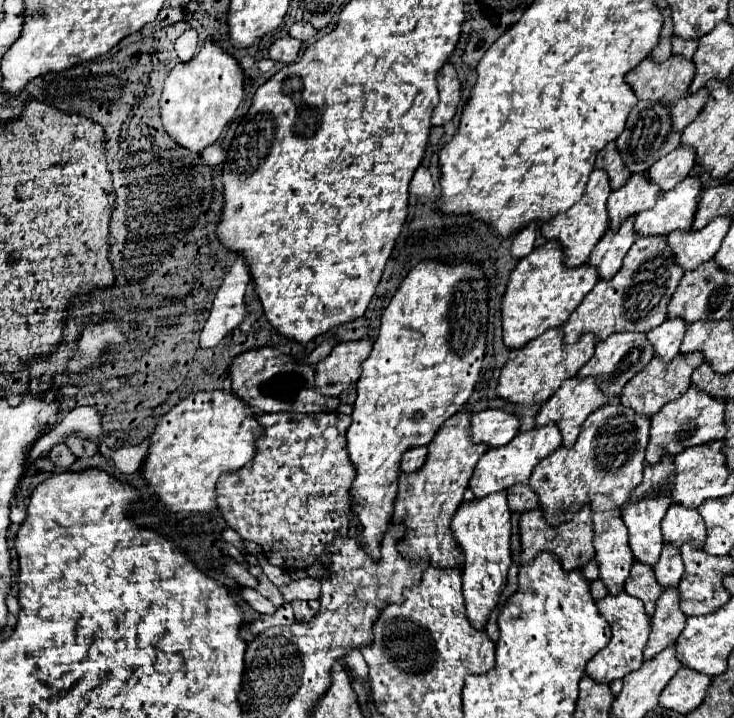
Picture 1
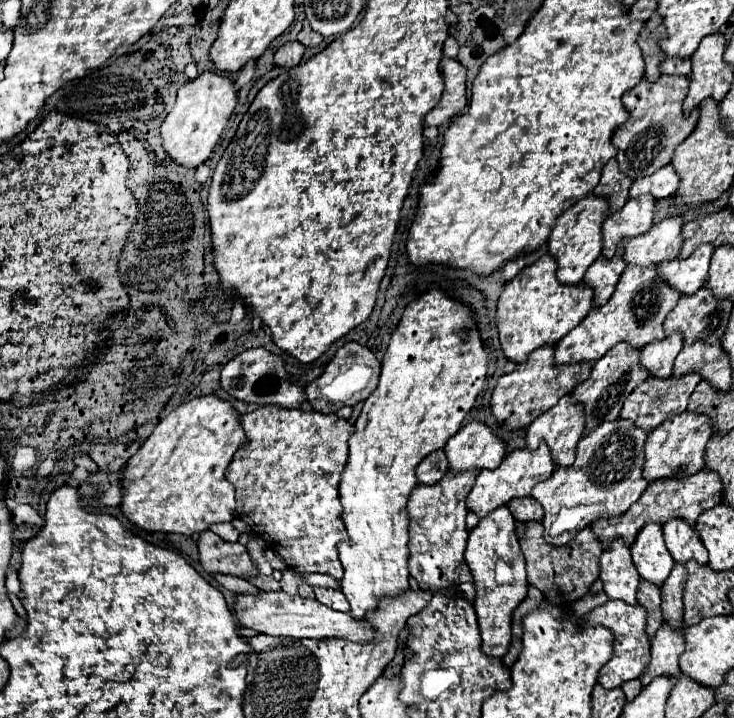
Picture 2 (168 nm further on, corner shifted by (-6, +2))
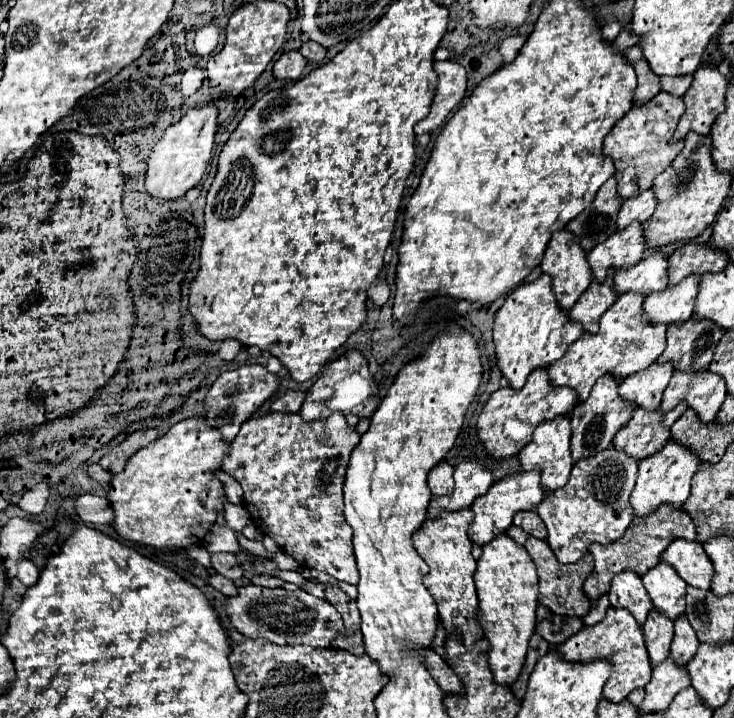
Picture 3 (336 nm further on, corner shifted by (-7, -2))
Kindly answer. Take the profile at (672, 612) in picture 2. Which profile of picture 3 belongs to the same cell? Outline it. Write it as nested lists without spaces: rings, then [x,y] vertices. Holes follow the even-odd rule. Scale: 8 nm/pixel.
[[[676,617],[674,619],[674,639],[672,639],[672,647],[670,647],[670,655],[678,665],[686,665],[692,659],[692,653],[696,653],[696,645],[698,645],[698,637],[694,633],[694,629],[690,627],[688,619]]]

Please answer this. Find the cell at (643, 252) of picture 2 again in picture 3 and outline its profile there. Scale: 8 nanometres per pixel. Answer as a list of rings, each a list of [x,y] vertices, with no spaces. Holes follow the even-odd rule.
[[[652,251],[636,265],[618,269],[614,273],[614,289],[618,293],[638,291],[642,295],[648,295],[652,291],[666,289],[666,285],[668,285],[668,257],[662,251]]]

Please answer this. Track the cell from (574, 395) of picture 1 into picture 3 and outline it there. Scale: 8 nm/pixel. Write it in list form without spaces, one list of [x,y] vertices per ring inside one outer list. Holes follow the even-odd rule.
[[[558,415],[554,419],[548,419],[544,423],[540,423],[536,427],[536,431],[534,431],[532,441],[518,453],[522,469],[530,471],[530,469],[538,467],[542,471],[542,485],[544,485],[546,493],[552,491],[552,489],[558,489],[558,487],[566,485],[566,481],[570,477],[570,471],[572,471],[572,465],[574,465],[574,459],[570,455],[570,435],[572,435],[570,417]]]

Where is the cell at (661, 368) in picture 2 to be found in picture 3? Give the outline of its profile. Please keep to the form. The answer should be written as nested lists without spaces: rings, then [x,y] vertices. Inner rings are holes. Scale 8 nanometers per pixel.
[[[652,363],[648,369],[642,369],[620,383],[620,397],[644,407],[644,409],[658,409],[662,401],[662,393],[674,373],[672,363]]]

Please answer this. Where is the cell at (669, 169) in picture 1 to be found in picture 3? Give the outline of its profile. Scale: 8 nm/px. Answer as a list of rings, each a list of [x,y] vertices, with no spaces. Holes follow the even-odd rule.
[[[646,189],[644,193],[638,193],[632,199],[626,199],[622,203],[622,209],[618,213],[618,229],[624,229],[632,221],[648,221],[656,209],[656,195],[654,189]]]

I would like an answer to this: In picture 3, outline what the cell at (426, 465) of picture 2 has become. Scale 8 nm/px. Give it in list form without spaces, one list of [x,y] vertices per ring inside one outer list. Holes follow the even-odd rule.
[[[440,461],[430,473],[428,473],[428,487],[434,495],[448,495],[452,493],[452,465],[446,461]]]

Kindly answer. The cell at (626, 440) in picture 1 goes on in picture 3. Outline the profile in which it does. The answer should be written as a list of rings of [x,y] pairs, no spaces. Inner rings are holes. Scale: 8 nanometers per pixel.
[[[610,445],[592,457],[576,461],[568,483],[540,501],[538,515],[548,529],[546,541],[560,563],[576,563],[588,551],[590,543],[606,545],[626,531],[634,519],[630,493],[636,483],[636,473],[638,461]]]

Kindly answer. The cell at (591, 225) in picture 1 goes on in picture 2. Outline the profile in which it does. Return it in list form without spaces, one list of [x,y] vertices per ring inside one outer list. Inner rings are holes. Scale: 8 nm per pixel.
[[[587,195],[585,199],[577,201],[571,209],[561,213],[555,221],[553,233],[549,235],[547,249],[549,255],[557,261],[557,279],[563,285],[579,283],[589,269],[589,265],[601,255],[601,225],[605,221],[607,201],[603,197]]]

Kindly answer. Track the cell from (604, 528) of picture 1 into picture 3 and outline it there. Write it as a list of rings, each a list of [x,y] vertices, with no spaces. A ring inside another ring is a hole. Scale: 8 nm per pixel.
[[[630,569],[614,575],[614,579],[610,581],[608,599],[610,599],[612,607],[628,609],[640,625],[644,625],[648,611],[652,609],[652,601],[642,585],[640,575]]]

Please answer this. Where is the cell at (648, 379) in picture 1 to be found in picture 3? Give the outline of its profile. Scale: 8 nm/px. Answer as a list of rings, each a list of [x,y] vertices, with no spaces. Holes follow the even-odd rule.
[[[680,401],[668,413],[662,413],[660,409],[648,411],[644,407],[636,407],[632,419],[614,435],[612,445],[624,449],[636,459],[644,459],[656,453],[670,441],[670,427],[686,411],[686,407],[686,401]]]

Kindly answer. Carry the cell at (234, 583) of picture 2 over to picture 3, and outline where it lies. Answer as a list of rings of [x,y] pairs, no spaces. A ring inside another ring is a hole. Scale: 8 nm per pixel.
[[[212,575],[212,577],[208,579],[208,583],[210,583],[214,589],[222,591],[224,595],[234,595],[234,593],[236,593],[236,585],[234,585],[230,579],[222,577],[222,575]]]

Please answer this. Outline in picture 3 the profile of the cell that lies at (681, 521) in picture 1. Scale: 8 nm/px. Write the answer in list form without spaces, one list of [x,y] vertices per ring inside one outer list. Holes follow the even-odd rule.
[[[674,539],[662,553],[662,559],[674,567],[674,571],[692,587],[710,589],[710,579],[714,575],[712,561],[704,553],[698,541]]]

